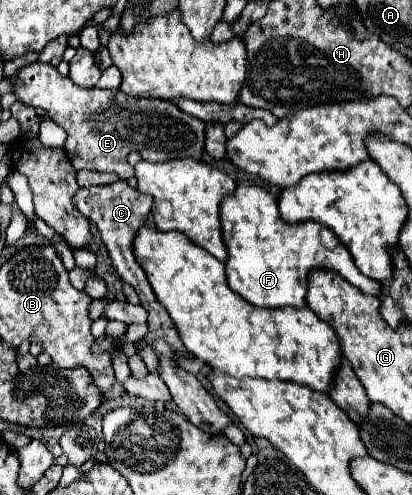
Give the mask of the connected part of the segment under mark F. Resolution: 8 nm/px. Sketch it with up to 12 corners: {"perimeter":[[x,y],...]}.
{"perimeter":[[263,186],[219,208],[227,284],[259,308],[303,308],[307,272],[381,284],[313,220],[285,222]]}

